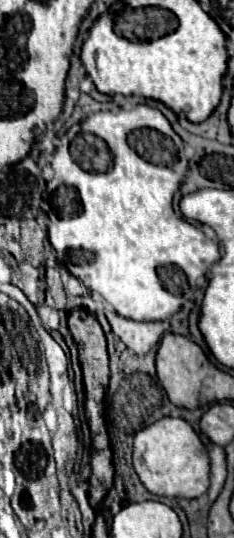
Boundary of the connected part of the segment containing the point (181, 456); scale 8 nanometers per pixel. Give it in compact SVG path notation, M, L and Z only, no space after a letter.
M162 418L134 434L132 466L144 488L156 496L198 498L208 488L208 454L200 436L182 418Z

